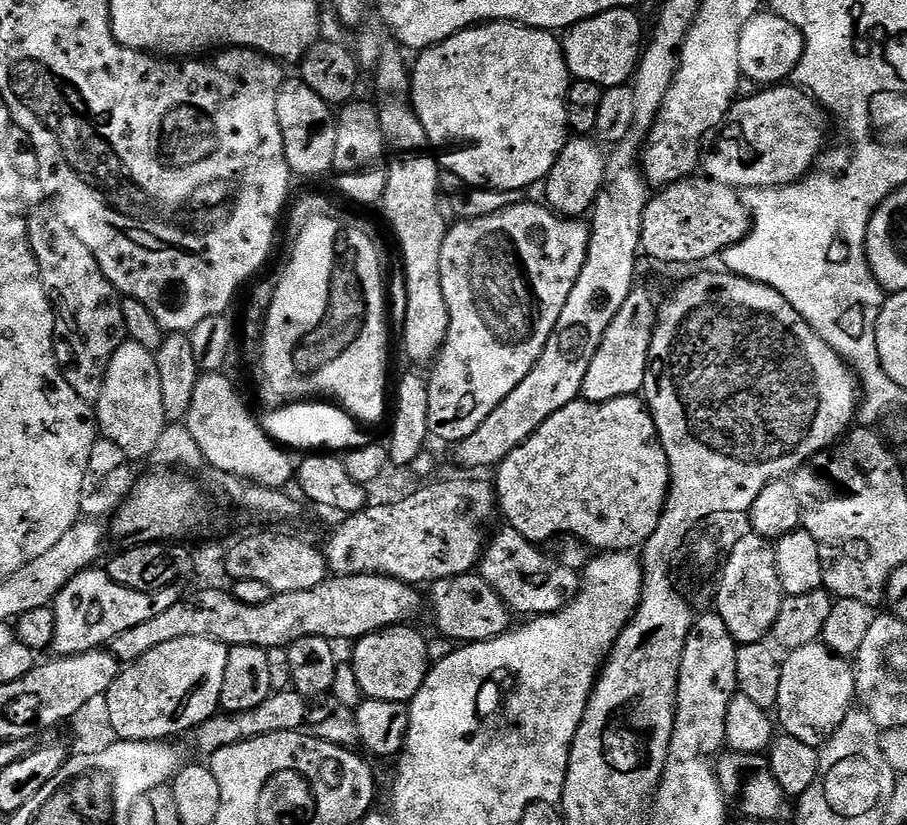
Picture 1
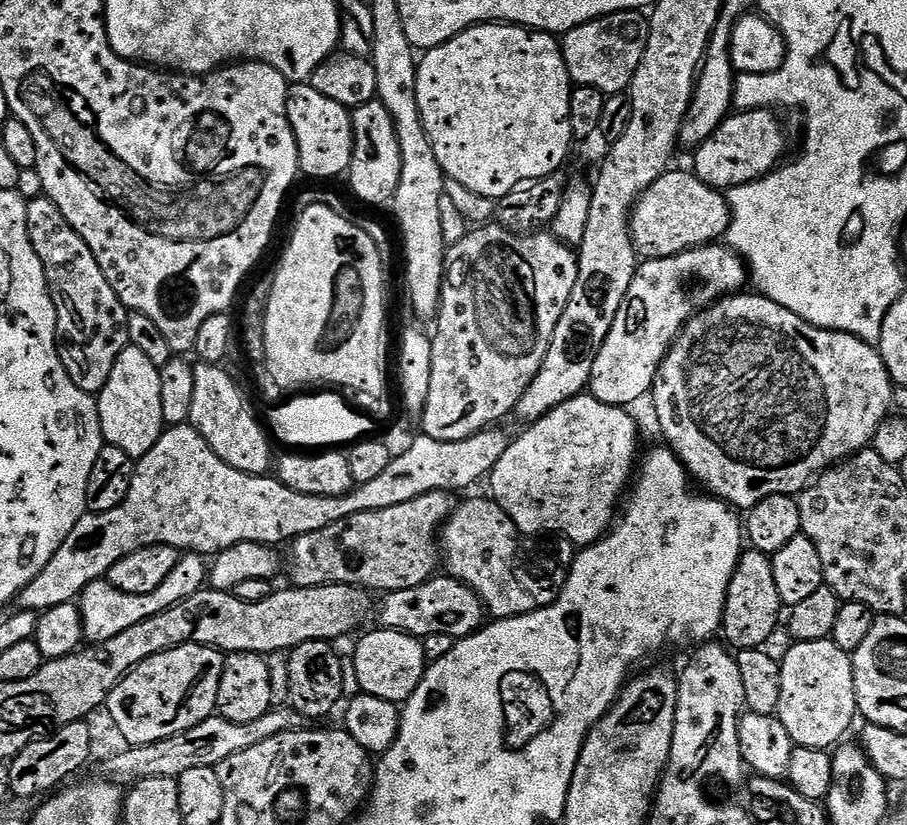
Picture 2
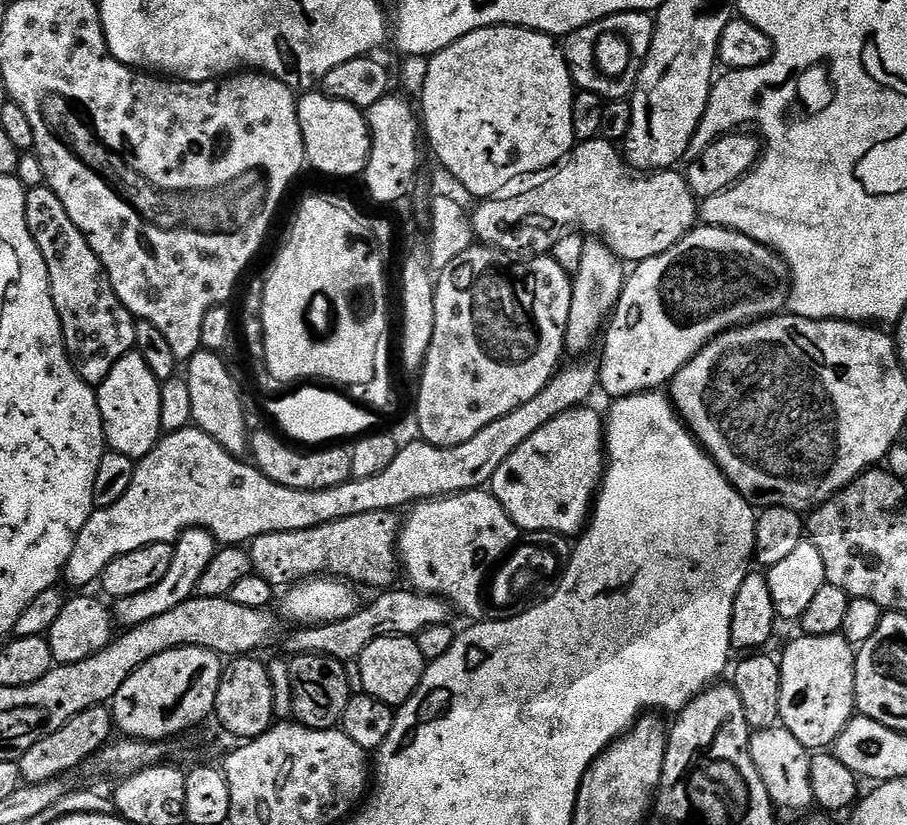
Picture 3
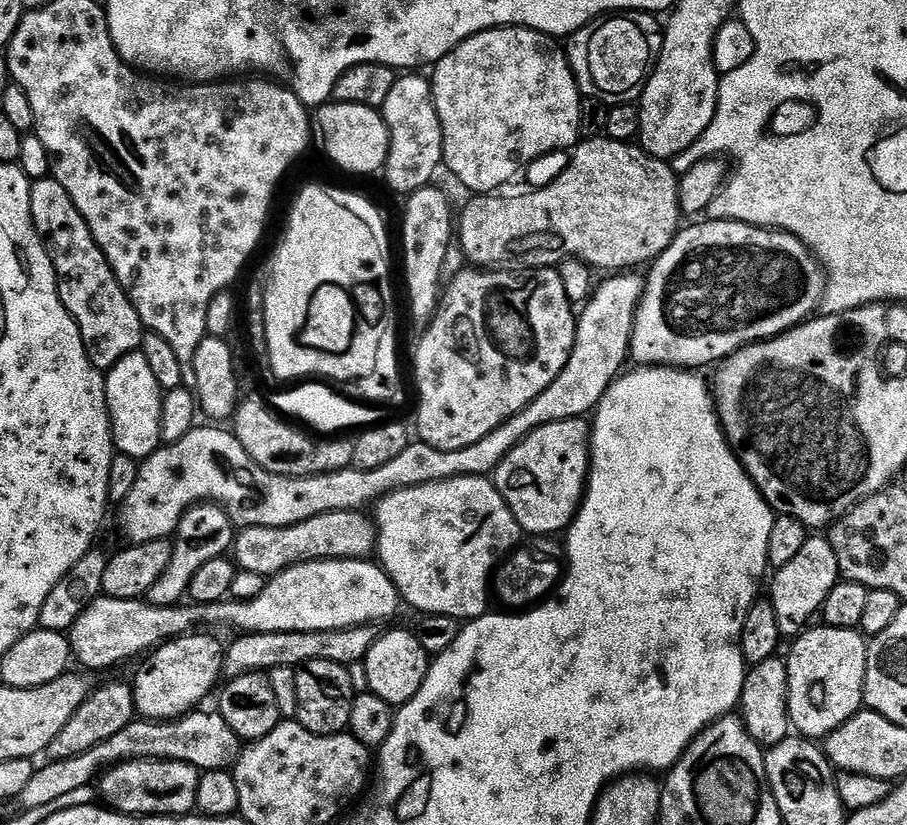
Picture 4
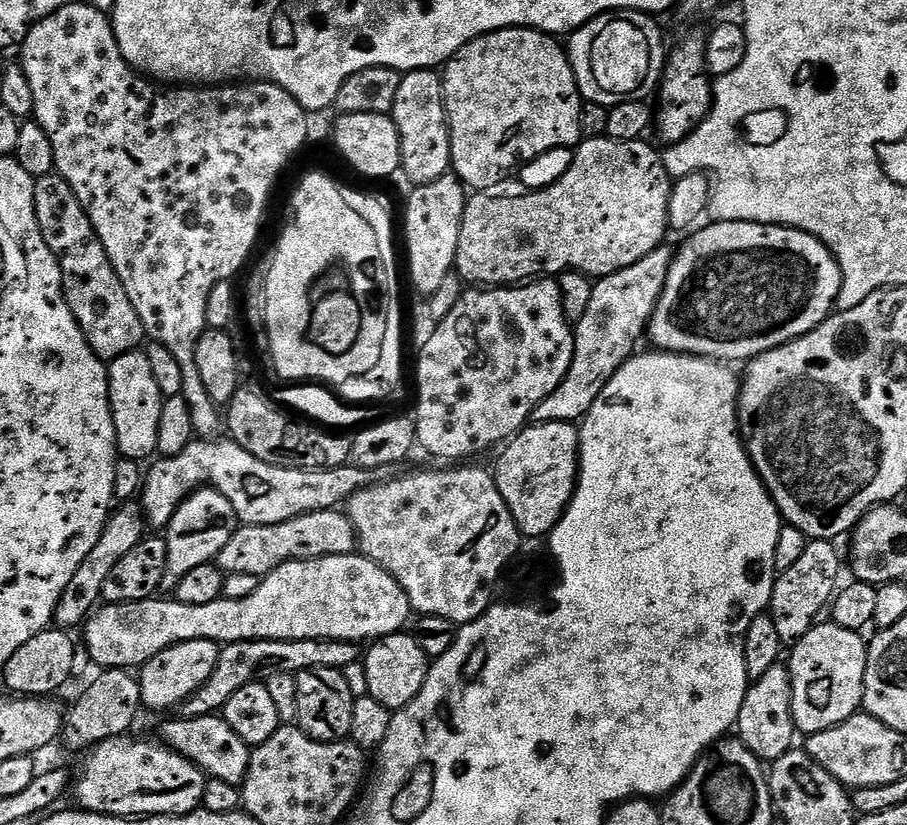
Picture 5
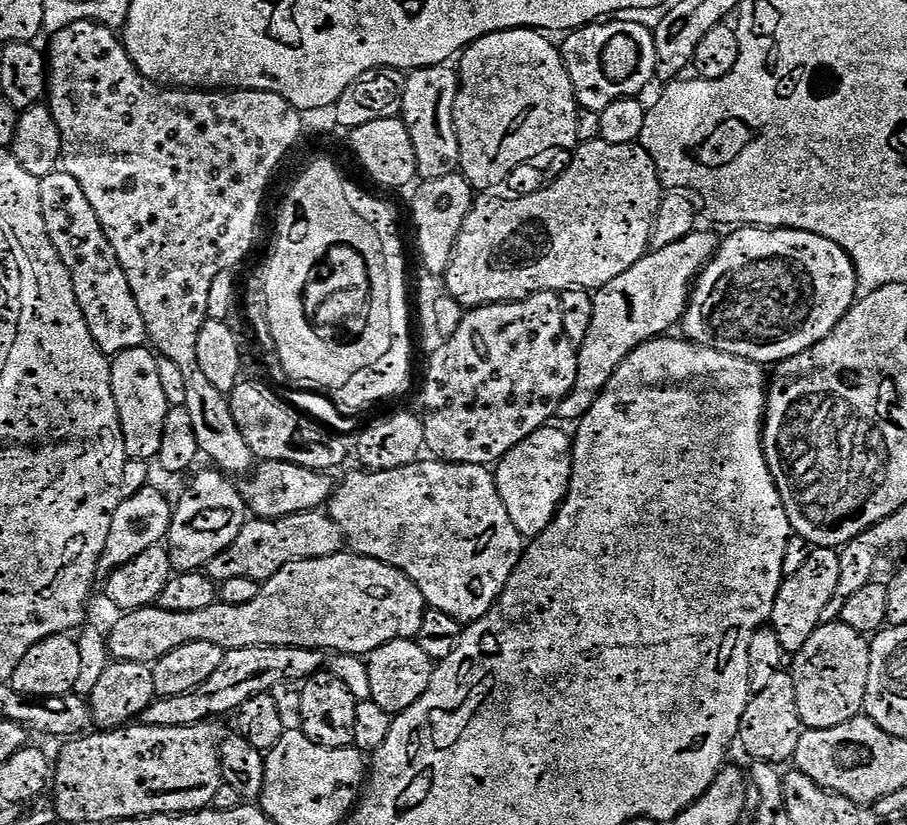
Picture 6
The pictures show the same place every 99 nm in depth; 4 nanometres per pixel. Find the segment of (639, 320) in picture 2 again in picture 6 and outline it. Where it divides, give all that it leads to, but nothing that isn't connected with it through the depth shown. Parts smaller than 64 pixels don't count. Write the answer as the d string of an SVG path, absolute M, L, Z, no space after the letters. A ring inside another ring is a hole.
M740 226L732 232L728 237L719 241L719 248L712 255L712 259L698 273L694 283L690 288L690 299L688 307L684 309L682 317L683 335L687 337L693 344L703 344L710 346L719 352L725 352L731 356L737 356L743 360L751 360L753 364L761 366L775 366L782 360L794 358L794 354L802 354L806 350L810 350L810 346L814 346L818 342L822 342L822 338L826 338L834 330L834 326L838 326L838 322L842 322L842 318L852 309L853 304L858 299L858 289L856 286L856 267L852 264L852 259L848 256L846 250L842 250L842 246L838 246L834 242L830 242L826 238L822 238L818 234L810 234L803 232L797 228L762 228L759 226Z

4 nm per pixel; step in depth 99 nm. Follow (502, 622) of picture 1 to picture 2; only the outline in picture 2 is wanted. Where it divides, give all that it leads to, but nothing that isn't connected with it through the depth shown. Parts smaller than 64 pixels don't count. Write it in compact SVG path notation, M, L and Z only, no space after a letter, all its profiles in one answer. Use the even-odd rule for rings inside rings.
M437 574L422 582L422 586L410 586L410 590L394 590L383 593L380 609L374 616L380 619L379 627L389 632L404 632L407 636L423 638L430 635L450 635L455 641L473 636L486 620L484 603L470 586L447 574Z

